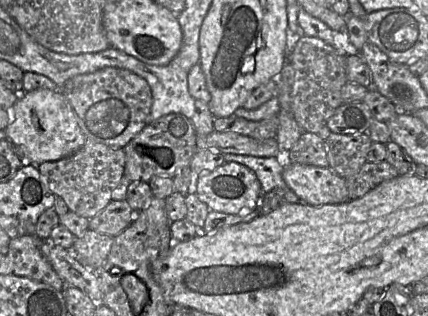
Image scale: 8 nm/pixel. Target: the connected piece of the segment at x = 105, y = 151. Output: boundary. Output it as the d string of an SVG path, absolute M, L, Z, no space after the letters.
M87 139L85 144L72 155L35 166L46 179L51 192L65 201L69 211L90 219L112 200L112 193L124 175L125 162L123 149L112 148Z

